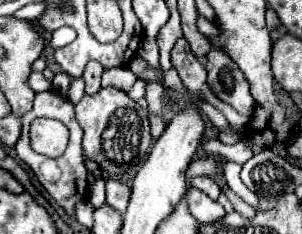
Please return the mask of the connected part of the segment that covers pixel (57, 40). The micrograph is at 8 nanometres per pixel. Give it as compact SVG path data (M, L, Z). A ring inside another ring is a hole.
M61 27L61 29L57 29L57 31L51 35L51 47L53 47L53 49L65 47L65 45L69 45L73 39L75 39L73 29L69 29L69 27Z

